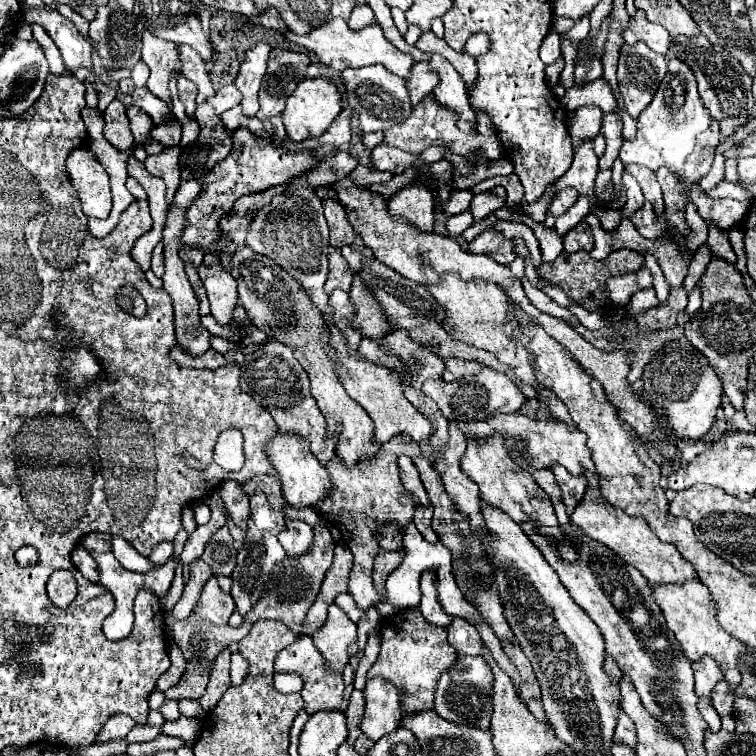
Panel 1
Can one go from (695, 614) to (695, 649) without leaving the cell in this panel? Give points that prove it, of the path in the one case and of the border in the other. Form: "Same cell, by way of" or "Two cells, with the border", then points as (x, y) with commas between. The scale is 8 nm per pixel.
Same cell, by way of (696, 632)

